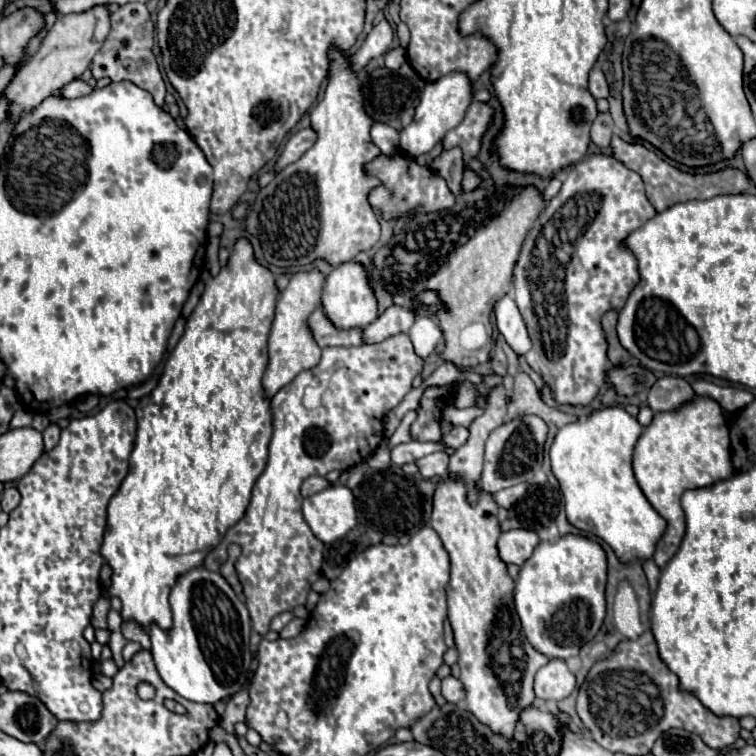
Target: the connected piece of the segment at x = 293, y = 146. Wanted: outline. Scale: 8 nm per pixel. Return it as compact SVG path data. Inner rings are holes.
M307 127L307 129L297 131L297 133L287 141L285 151L283 151L283 155L279 157L275 169L281 171L281 169L287 167L289 163L297 161L297 159L315 143L315 139L317 139L317 135L315 135L315 129L313 129L313 127Z

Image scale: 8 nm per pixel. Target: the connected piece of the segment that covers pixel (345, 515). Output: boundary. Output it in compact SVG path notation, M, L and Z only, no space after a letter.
M345 485L327 487L303 499L303 517L321 543L333 543L347 535L357 523L353 493Z

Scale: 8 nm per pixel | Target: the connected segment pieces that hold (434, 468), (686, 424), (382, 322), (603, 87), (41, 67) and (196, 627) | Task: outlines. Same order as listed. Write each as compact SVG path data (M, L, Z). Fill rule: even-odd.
M431 453L431 455L425 455L423 459L417 461L419 473L421 473L425 479L439 479L441 475L447 473L449 459L446 459L446 457L447 455L443 453Z
M695 397L677 413L655 413L649 427L643 429L633 453L635 479L647 501L667 521L667 531L655 547L655 563L665 567L677 553L685 535L685 513L681 509L681 495L689 489L703 489L733 475L729 453L729 429L721 407L713 399Z
M393 305L381 317L377 317L371 325L363 329L363 341L367 345L383 343L383 339L389 339L391 335L407 333L411 325L413 325L413 313Z
M593 67L591 75L589 75L589 91L595 99L599 97L607 97L609 95L609 85L605 79L605 73L601 67Z
M91 7L89 11L83 13L61 15L45 35L41 49L35 53L35 57L7 85L5 89L5 99L9 103L7 119L17 123L27 111L39 107L43 99L51 95L61 97L63 87L79 79L83 71L91 65L91 59L99 51L107 33L109 33L109 13L105 7Z
M205 567L181 575L169 603L173 609L173 629L161 631L157 625L149 629L153 661L165 685L187 701L207 705L237 695L251 665L251 619L245 603L237 599L219 573Z

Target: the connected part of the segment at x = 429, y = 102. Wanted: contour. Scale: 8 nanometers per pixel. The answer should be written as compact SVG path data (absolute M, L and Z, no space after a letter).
M451 73L435 83L427 83L421 103L415 109L415 117L409 127L401 131L401 149L411 155L421 155L431 151L447 131L457 127L471 103L471 81L465 73Z

